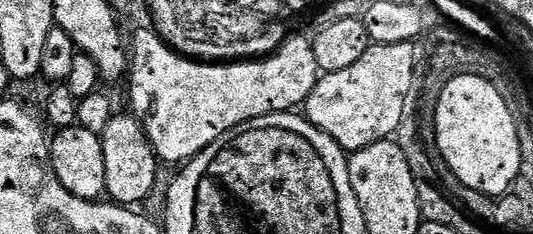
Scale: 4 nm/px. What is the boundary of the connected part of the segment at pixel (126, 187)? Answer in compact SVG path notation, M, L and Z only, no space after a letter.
M114 114L107 129L100 134L103 147L103 169L105 170L105 195L118 205L141 205L145 203L155 184L155 173L159 166L157 154L145 128L132 114Z

